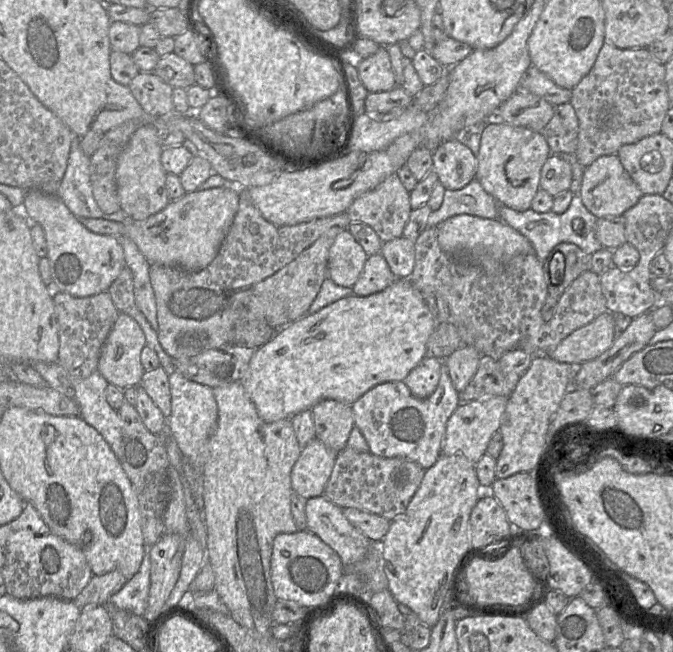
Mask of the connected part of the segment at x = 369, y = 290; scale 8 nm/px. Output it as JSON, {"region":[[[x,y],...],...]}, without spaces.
{"region":[[[380,253],[368,256],[363,271],[352,286],[354,295],[369,296],[383,291],[397,280],[386,259]]]}

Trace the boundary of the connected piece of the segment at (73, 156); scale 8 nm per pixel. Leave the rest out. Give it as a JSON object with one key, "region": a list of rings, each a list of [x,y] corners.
{"region":[[[75,135],[67,168],[56,195],[78,219],[102,218],[116,222],[132,220],[122,209],[113,214],[106,214],[99,208],[90,180],[90,157],[84,154],[80,146],[80,137]]]}

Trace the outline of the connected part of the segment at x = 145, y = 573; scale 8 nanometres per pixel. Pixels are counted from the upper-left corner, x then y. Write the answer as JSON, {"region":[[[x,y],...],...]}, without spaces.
{"region":[[[144,553],[138,572],[111,596],[108,604],[143,616],[149,594],[150,568],[150,555]]]}

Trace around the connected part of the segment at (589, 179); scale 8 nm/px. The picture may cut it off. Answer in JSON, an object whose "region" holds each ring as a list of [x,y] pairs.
{"region":[[[616,154],[604,155],[597,158],[593,163],[584,168],[583,178],[579,190],[579,195],[583,205],[597,218],[613,215],[620,216],[626,210],[631,208],[637,203],[640,197],[643,195],[638,185],[629,176],[627,171],[621,164],[620,159]]]}

